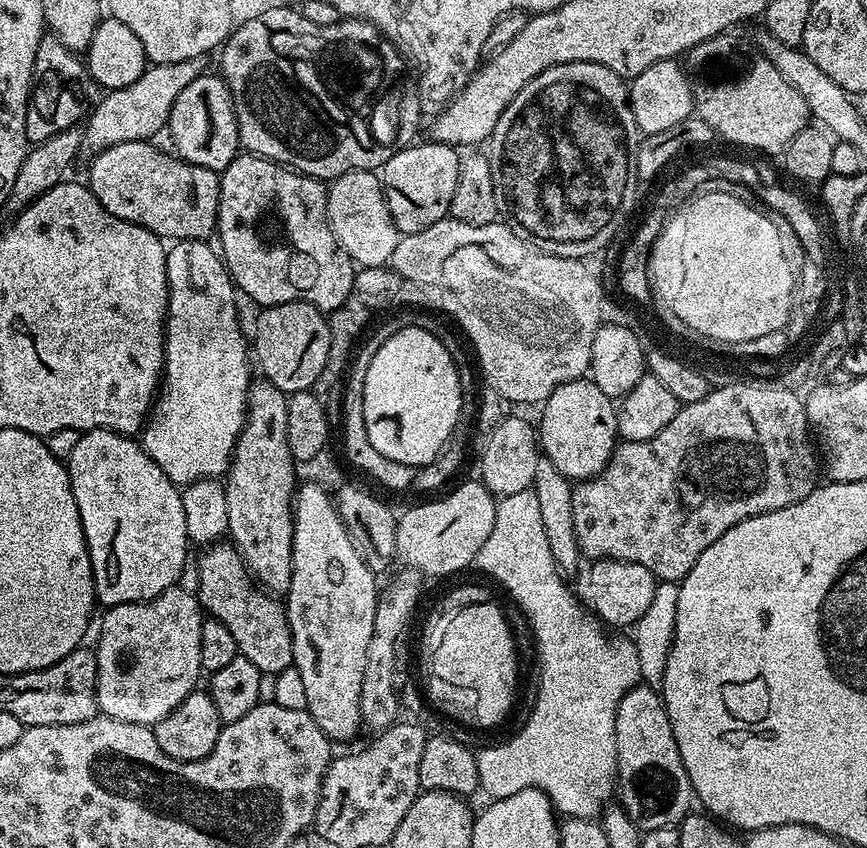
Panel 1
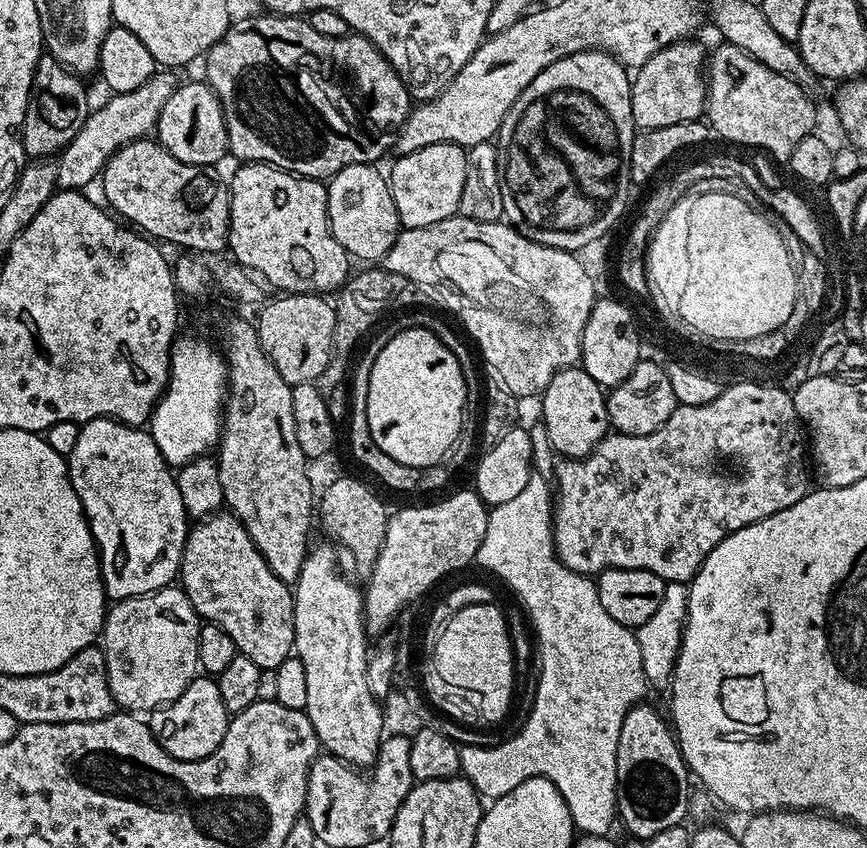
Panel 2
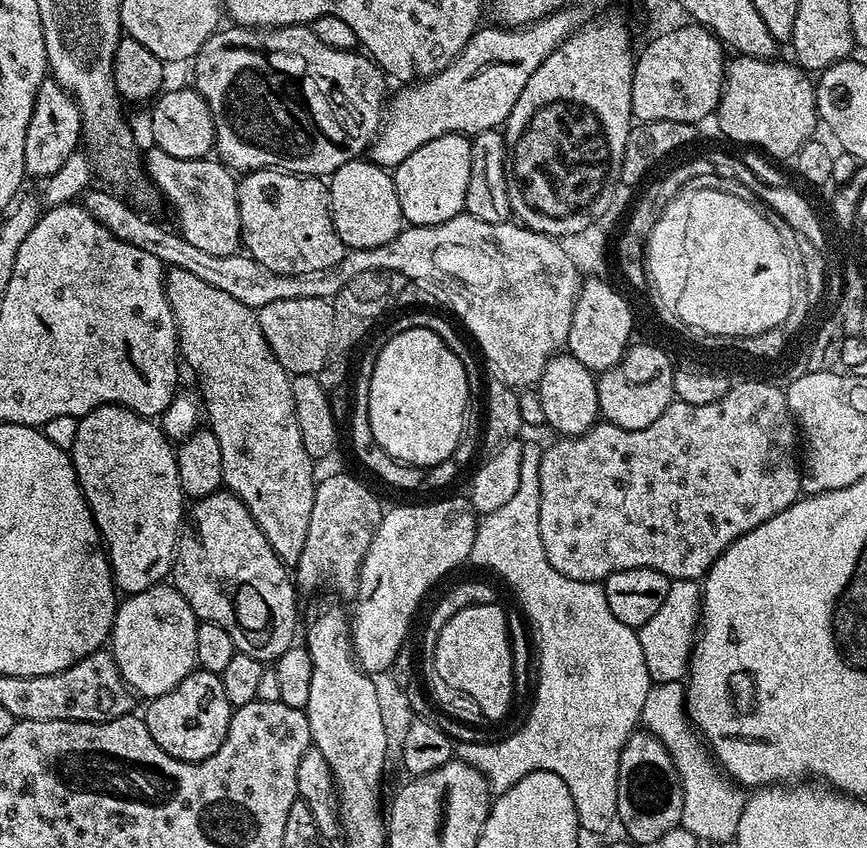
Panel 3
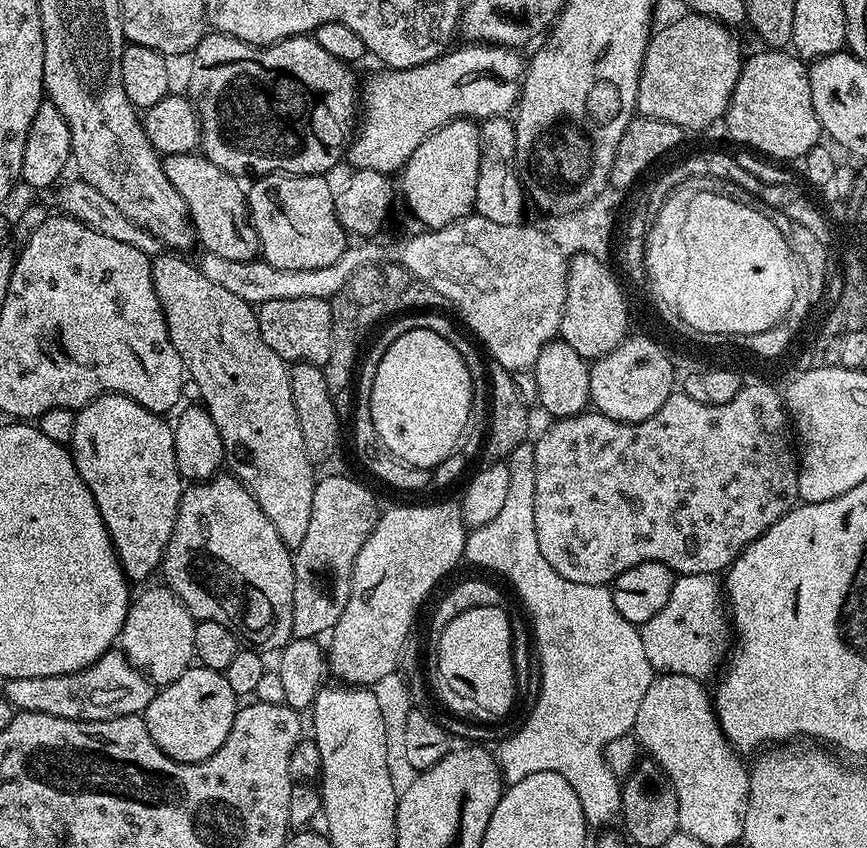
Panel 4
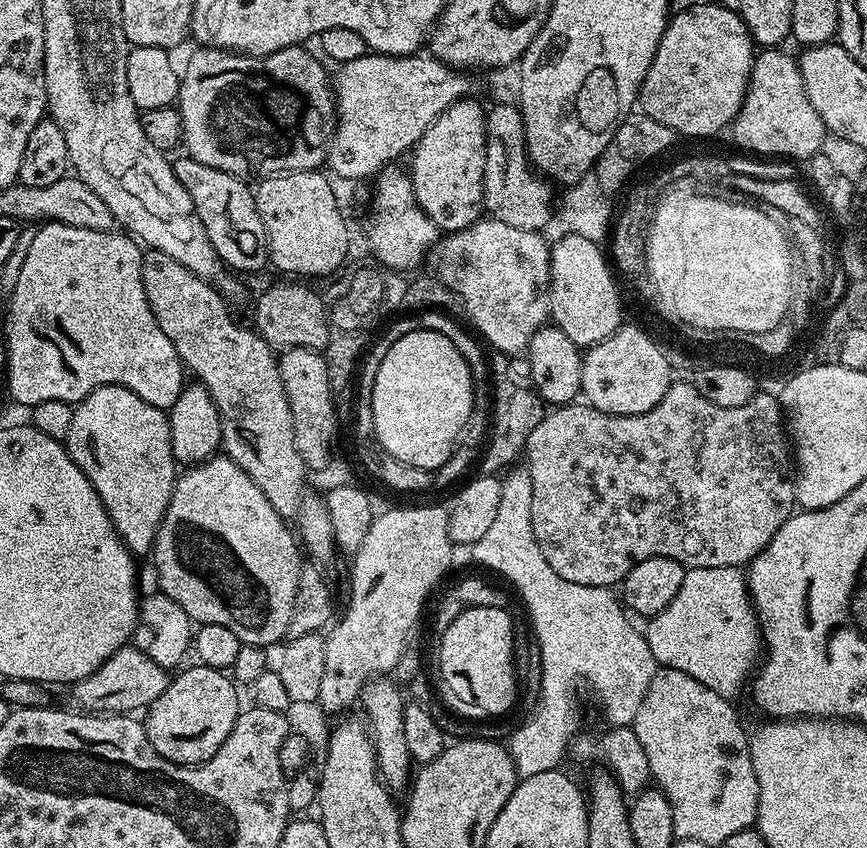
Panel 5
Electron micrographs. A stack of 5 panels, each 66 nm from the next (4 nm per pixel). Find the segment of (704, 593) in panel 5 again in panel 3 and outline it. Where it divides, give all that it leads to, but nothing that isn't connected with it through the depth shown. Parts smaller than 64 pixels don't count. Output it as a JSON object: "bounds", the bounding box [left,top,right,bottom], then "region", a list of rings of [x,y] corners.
{"bounds":[638,580,702,684],"region":[[[673,580],[669,583],[666,602],[658,614],[638,630],[642,654],[646,657],[646,670],[653,684],[683,681],[688,675],[688,665],[701,623],[700,605],[702,588],[695,580]]]}

